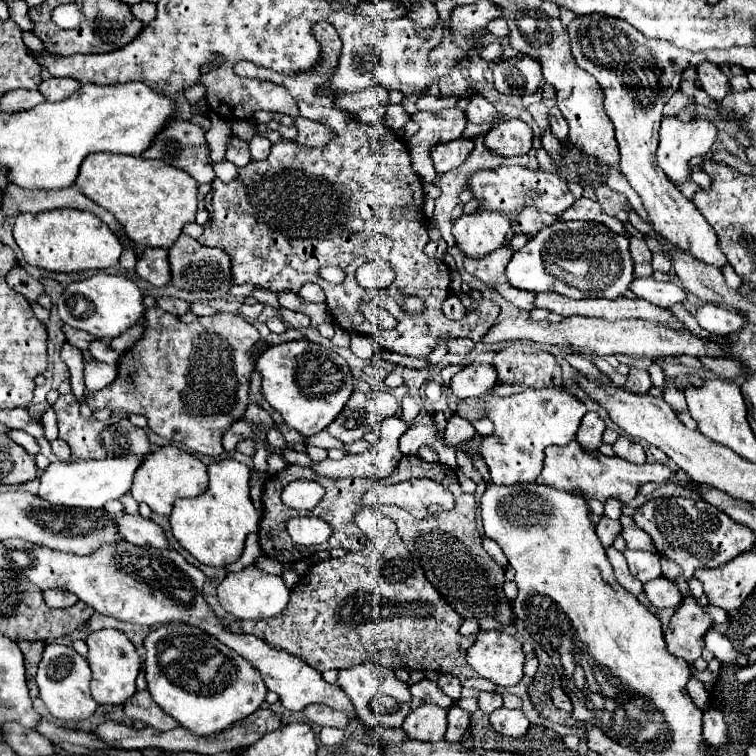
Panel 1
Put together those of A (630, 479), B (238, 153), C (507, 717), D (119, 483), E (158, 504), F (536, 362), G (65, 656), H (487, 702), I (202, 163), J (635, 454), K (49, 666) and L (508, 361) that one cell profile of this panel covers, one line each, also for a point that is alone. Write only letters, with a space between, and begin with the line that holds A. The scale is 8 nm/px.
A
B
C
D
E
F L
G K
H
I
J

